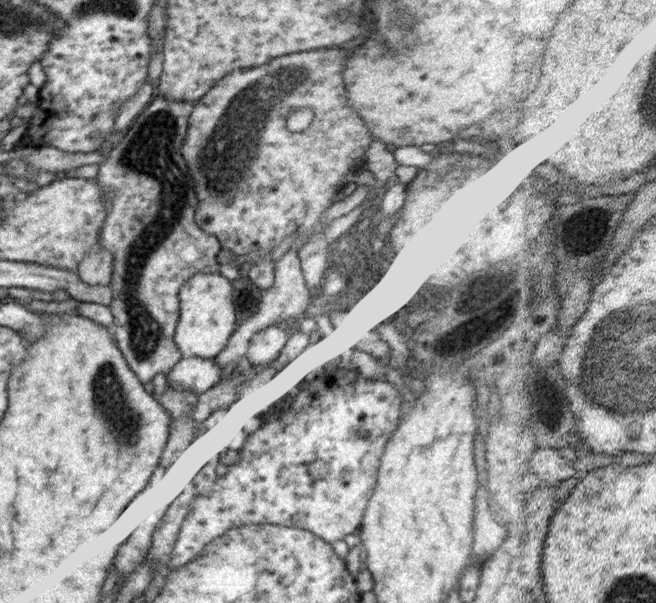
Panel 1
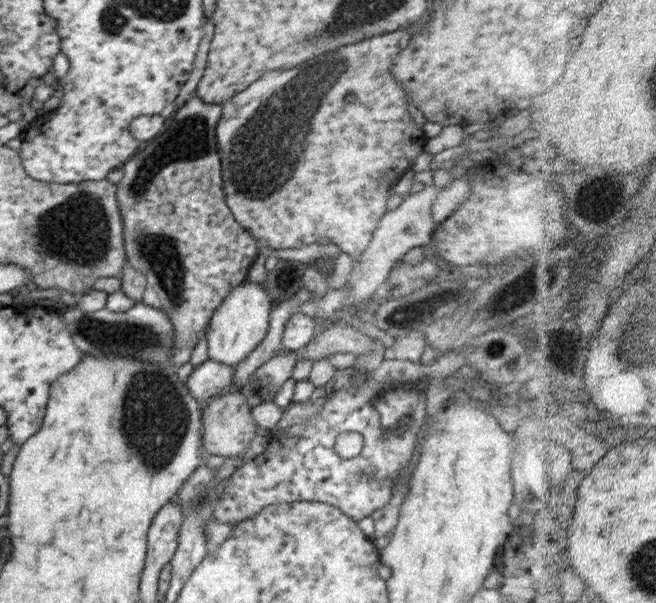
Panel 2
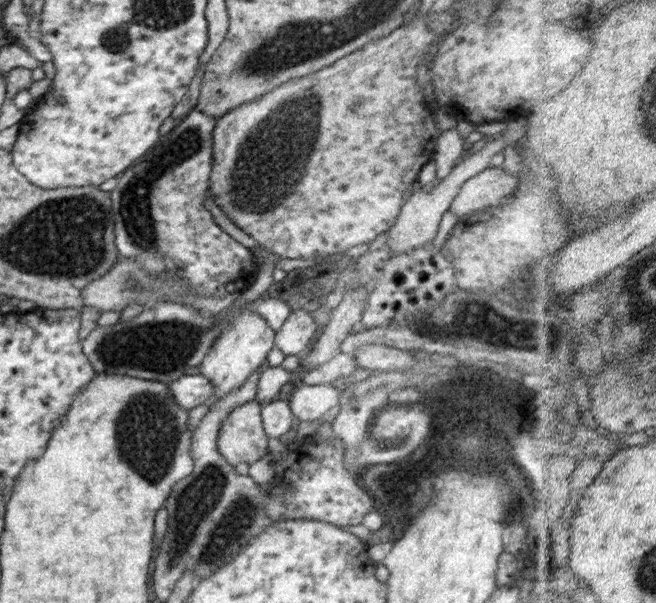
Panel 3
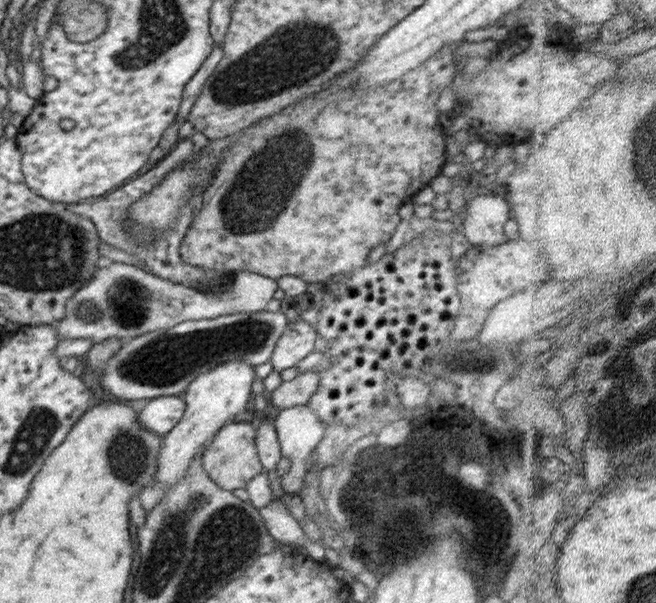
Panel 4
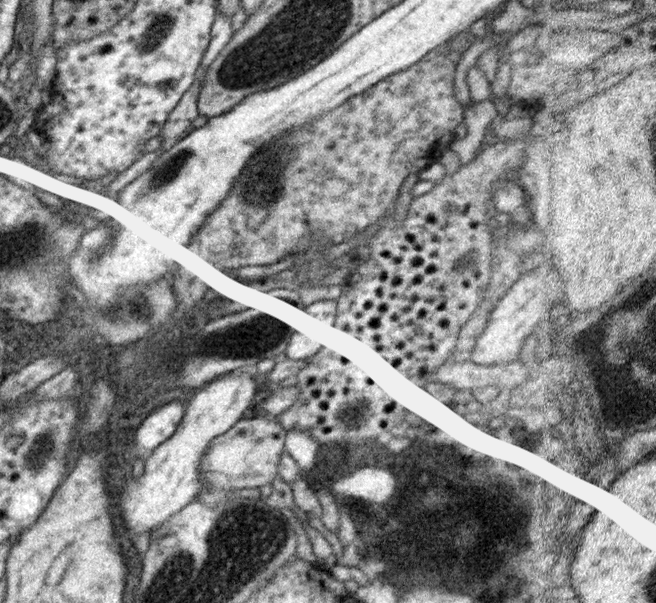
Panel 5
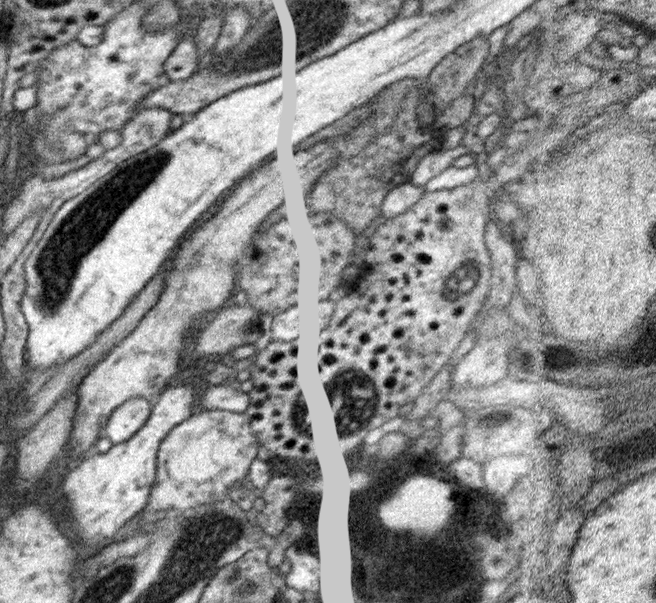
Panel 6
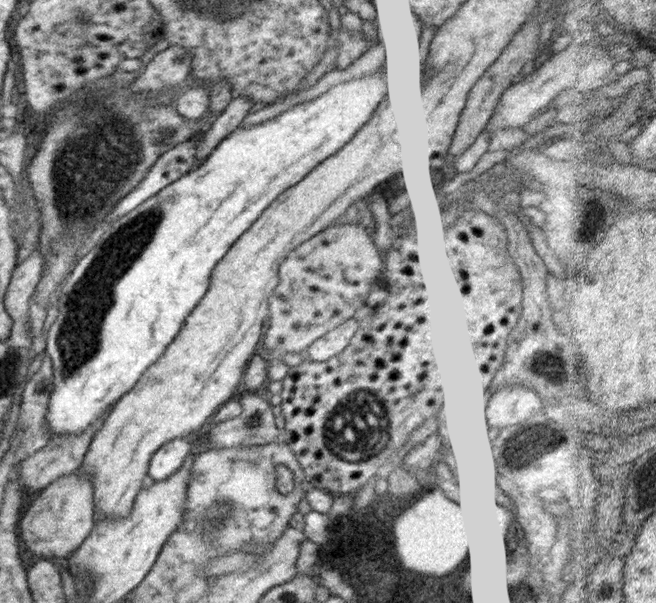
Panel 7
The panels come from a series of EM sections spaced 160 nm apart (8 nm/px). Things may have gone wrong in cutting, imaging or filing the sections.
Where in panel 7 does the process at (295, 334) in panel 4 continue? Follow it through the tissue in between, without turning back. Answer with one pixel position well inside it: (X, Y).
(334, 343)

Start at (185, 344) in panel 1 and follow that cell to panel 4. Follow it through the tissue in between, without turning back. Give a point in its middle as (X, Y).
(212, 400)

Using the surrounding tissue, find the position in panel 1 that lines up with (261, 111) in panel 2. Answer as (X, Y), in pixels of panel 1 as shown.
(226, 124)

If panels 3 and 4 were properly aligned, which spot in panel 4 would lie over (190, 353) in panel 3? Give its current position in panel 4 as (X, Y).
(178, 366)

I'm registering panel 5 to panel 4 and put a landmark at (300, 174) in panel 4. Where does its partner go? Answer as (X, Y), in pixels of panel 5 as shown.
(309, 153)

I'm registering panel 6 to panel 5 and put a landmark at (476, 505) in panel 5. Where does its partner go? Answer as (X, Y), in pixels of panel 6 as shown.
(464, 499)

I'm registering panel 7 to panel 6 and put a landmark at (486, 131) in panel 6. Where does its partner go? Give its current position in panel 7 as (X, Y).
(515, 145)

